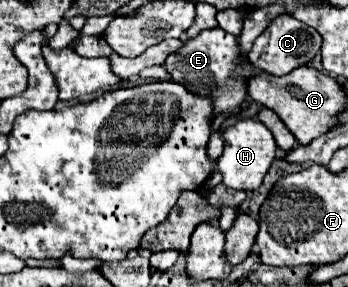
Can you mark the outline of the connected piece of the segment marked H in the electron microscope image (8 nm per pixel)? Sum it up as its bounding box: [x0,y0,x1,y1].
[217,118,277,192]

